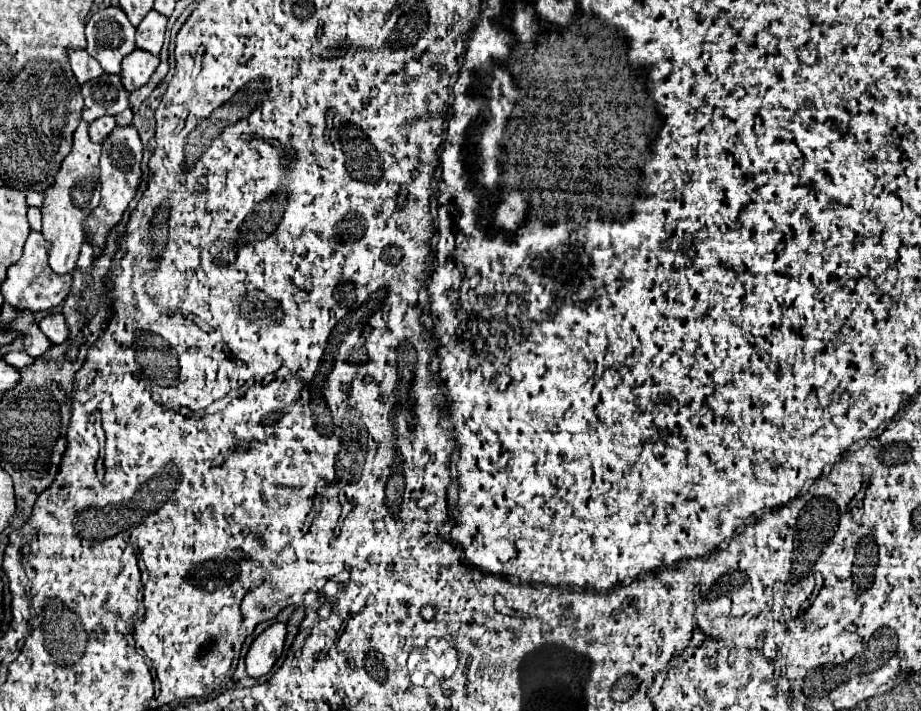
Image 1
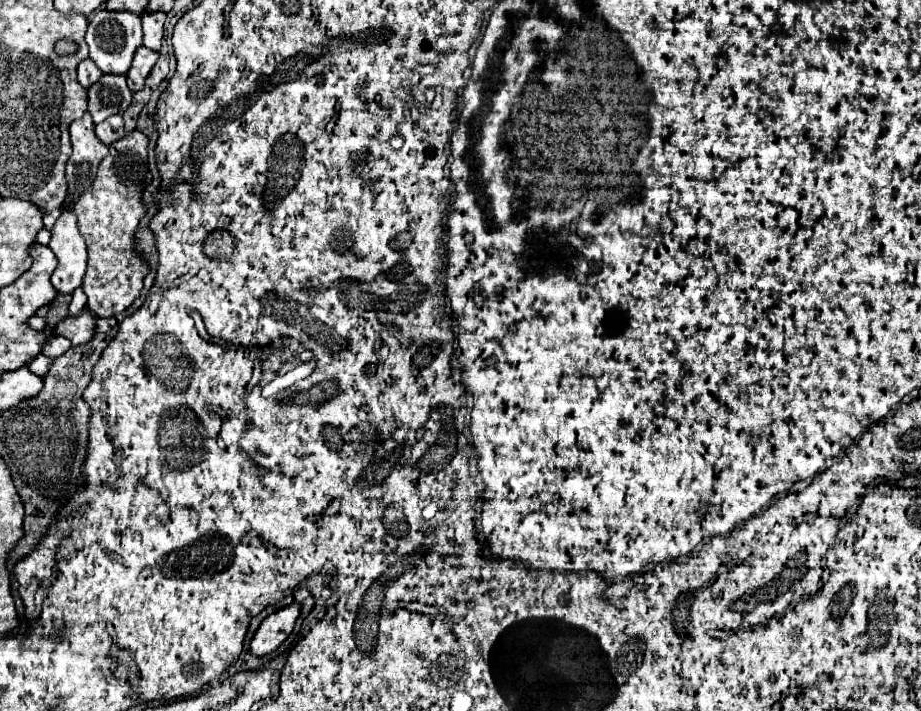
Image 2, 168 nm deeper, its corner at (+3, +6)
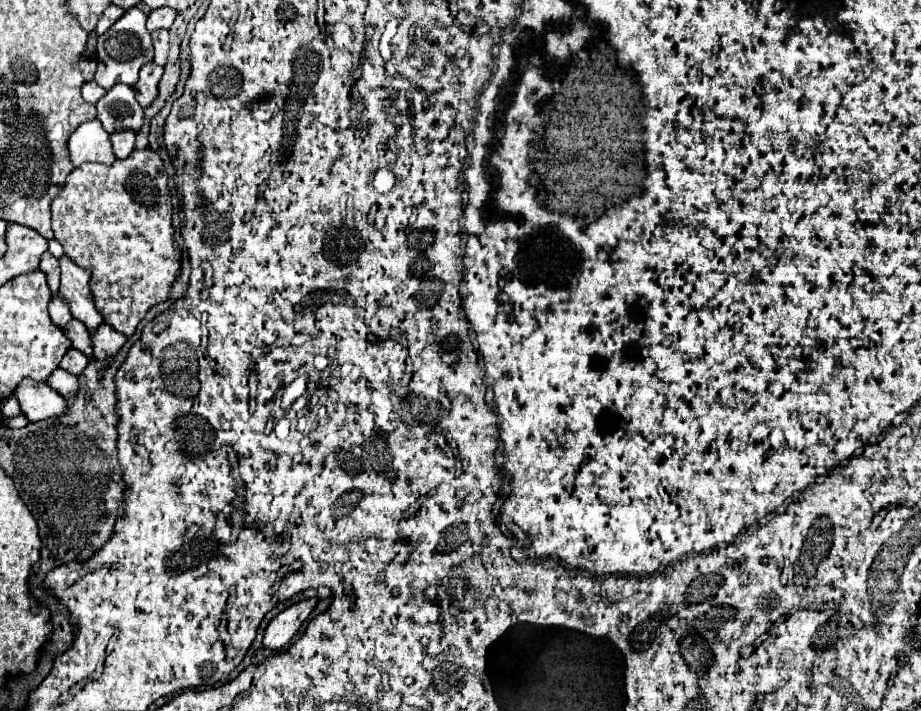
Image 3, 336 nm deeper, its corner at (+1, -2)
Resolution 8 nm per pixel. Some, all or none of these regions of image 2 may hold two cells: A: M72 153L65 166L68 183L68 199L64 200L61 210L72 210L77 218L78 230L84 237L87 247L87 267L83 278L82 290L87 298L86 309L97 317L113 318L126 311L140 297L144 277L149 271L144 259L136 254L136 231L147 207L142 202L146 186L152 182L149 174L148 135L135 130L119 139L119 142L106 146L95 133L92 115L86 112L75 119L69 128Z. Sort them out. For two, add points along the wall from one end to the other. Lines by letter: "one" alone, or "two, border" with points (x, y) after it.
A: two, border (108, 146), (108, 153), (96, 167), (95, 176), (91, 184), (74, 199), (69, 198)

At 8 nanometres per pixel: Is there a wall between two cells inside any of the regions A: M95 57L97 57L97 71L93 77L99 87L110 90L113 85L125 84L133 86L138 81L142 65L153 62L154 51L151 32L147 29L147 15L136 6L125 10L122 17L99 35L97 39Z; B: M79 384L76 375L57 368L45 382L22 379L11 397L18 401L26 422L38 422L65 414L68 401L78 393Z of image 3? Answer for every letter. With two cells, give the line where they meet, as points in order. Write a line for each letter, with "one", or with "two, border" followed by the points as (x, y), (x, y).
A: one
B: two, border (45, 382), (57, 391), (68, 400)

